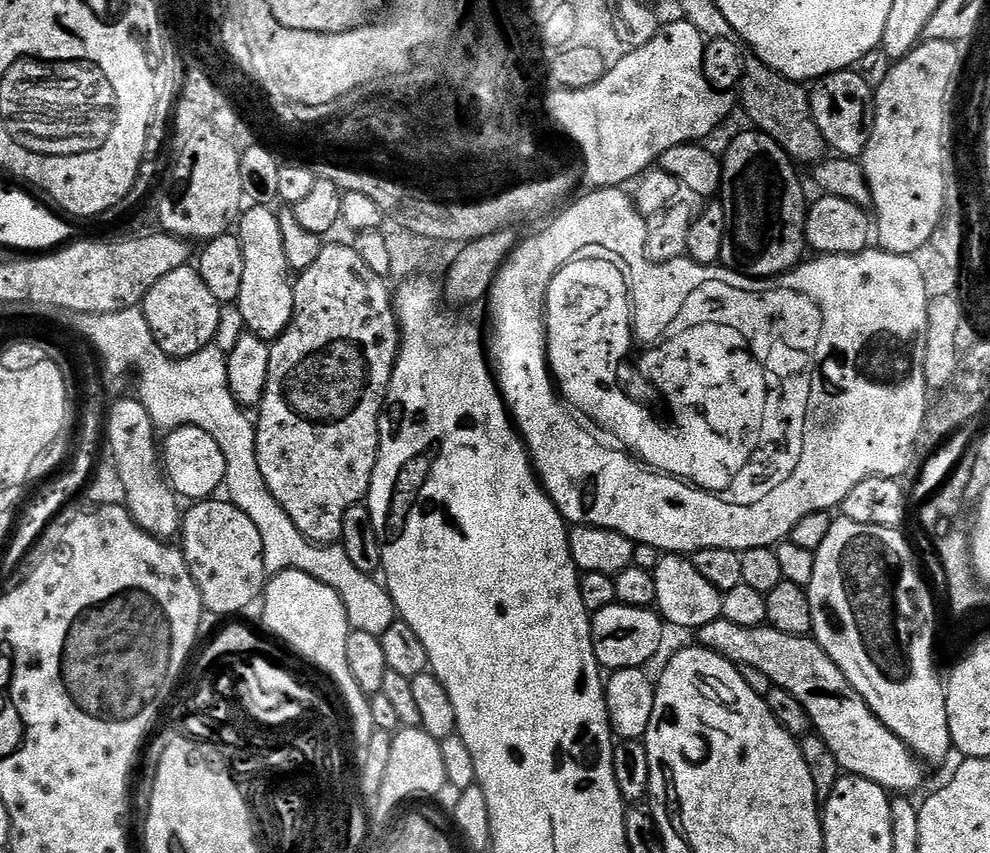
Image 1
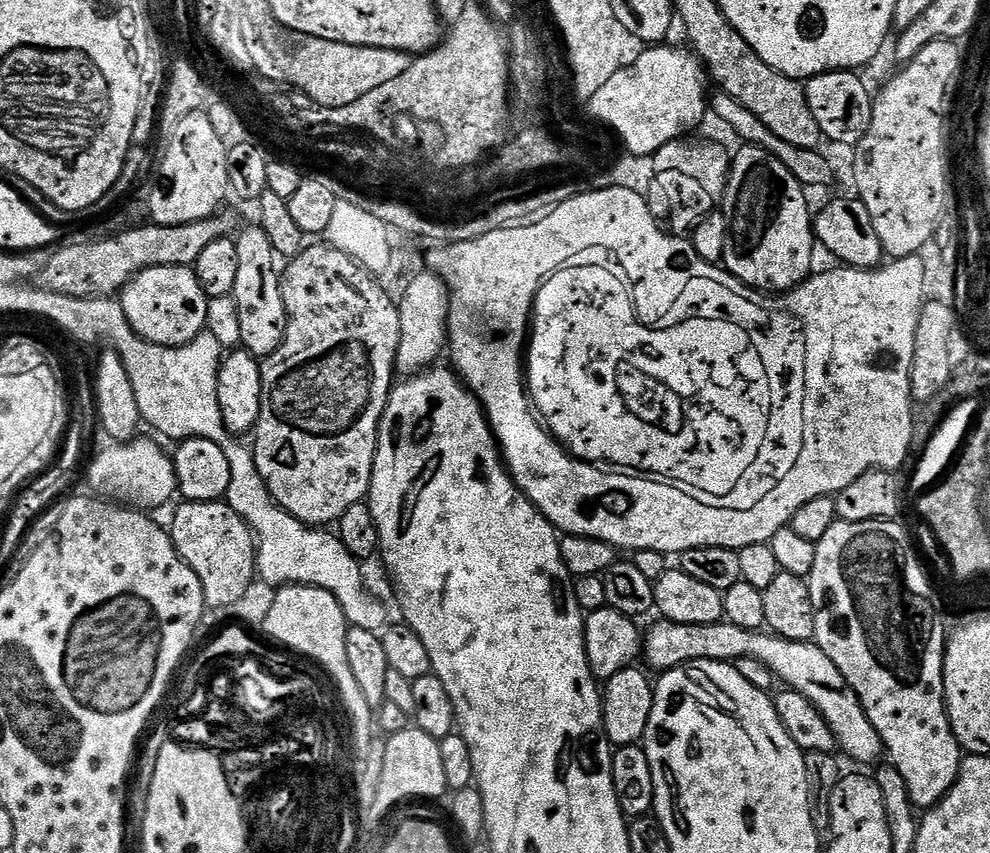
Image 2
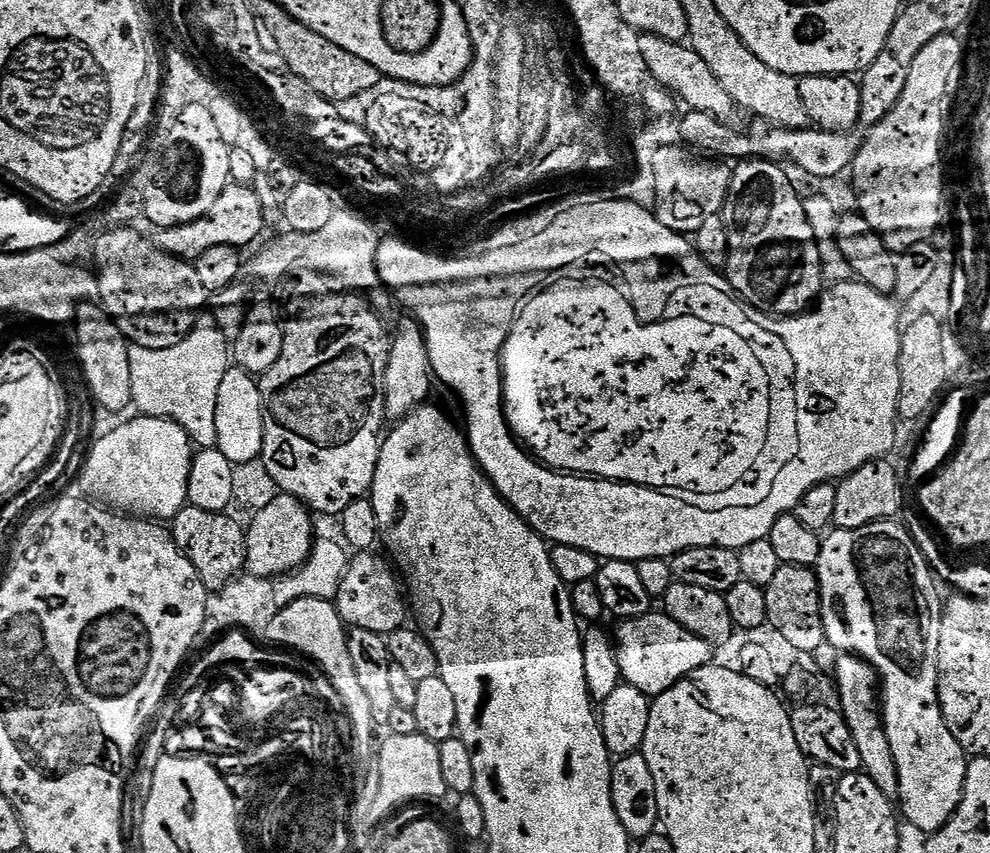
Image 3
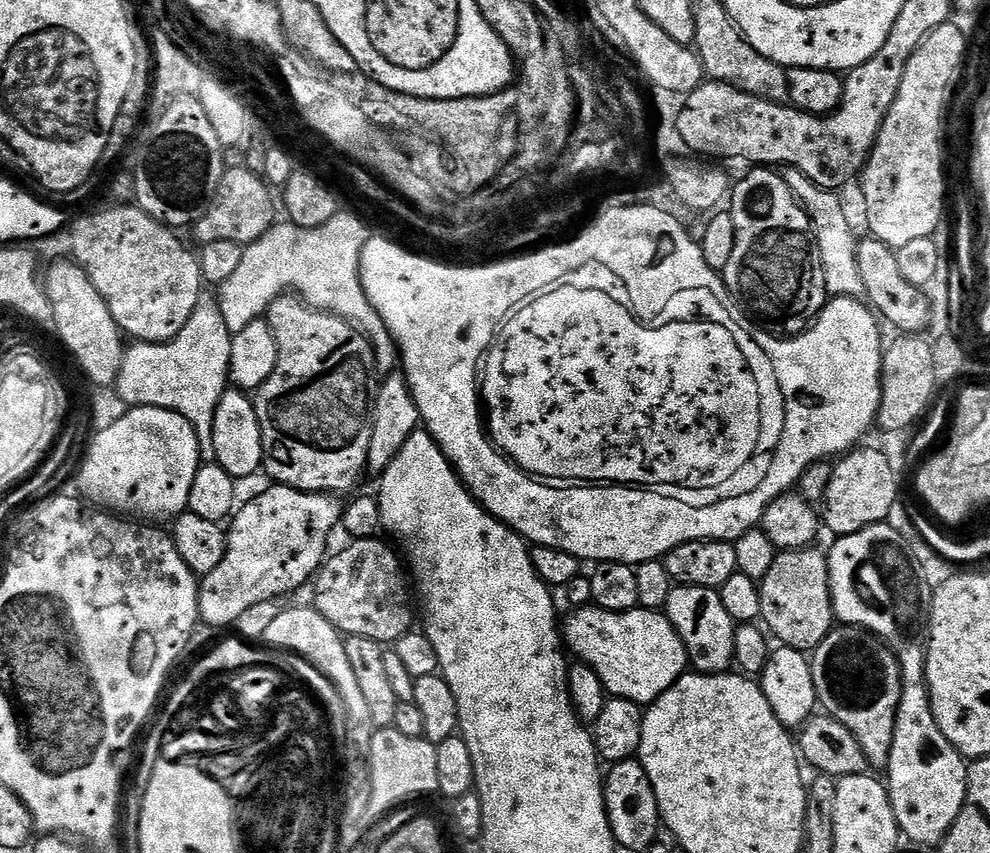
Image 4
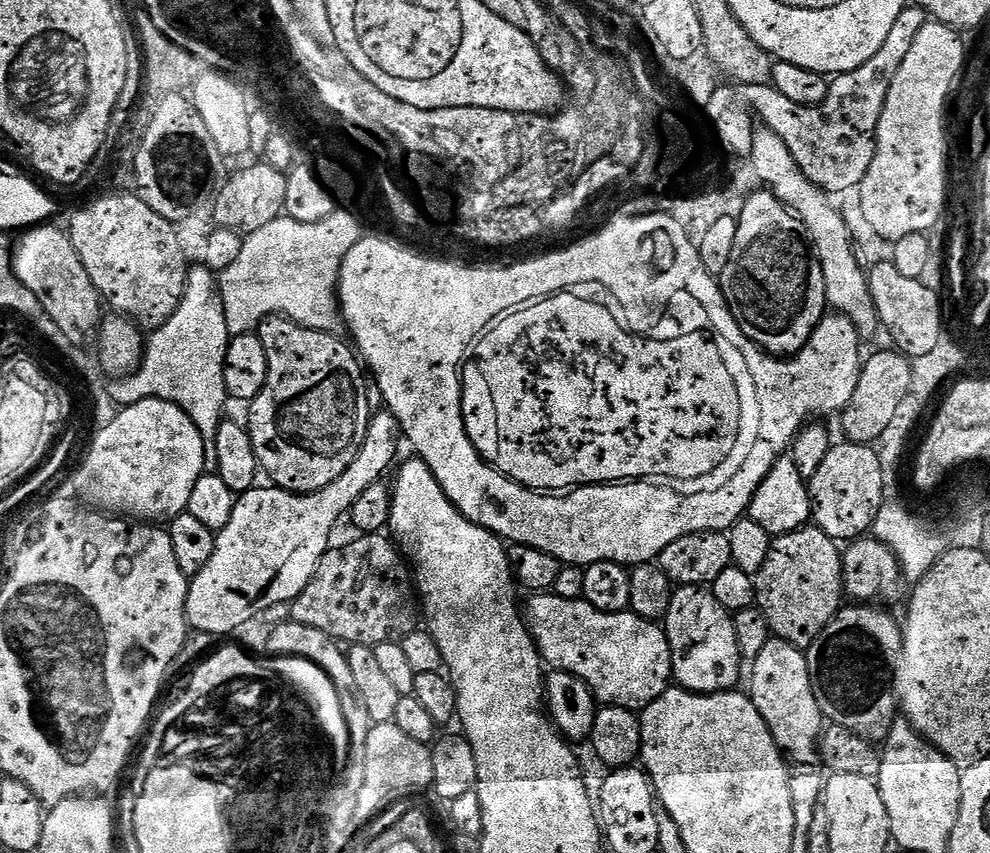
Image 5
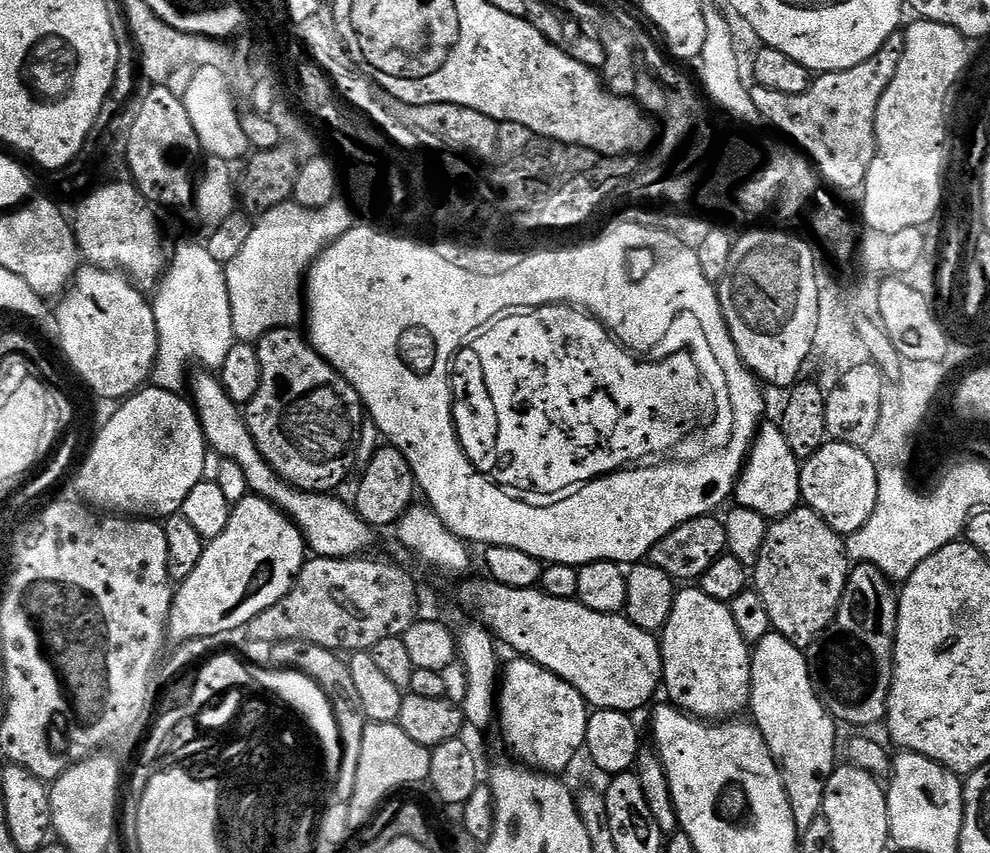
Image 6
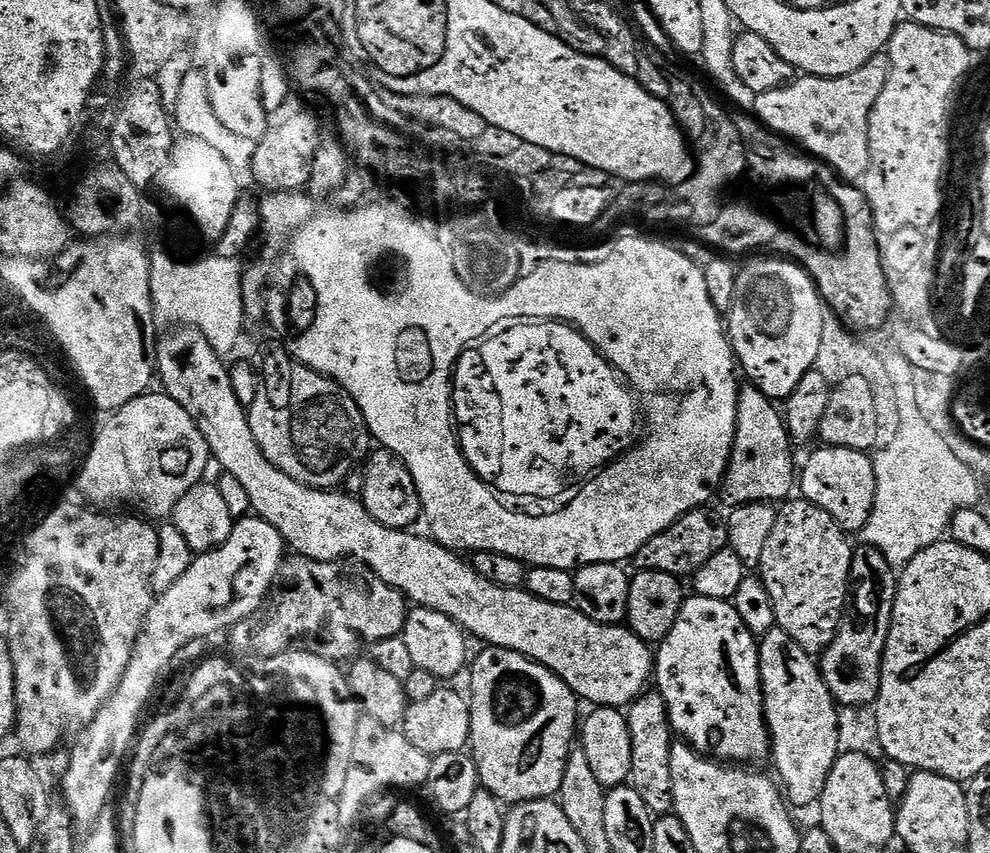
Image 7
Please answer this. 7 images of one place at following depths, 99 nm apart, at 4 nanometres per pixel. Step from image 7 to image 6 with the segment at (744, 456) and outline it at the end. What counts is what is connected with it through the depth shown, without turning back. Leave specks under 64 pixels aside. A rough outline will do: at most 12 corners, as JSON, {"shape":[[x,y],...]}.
{"shape":[[761,423],[734,500],[774,521],[801,507],[802,462]]}

